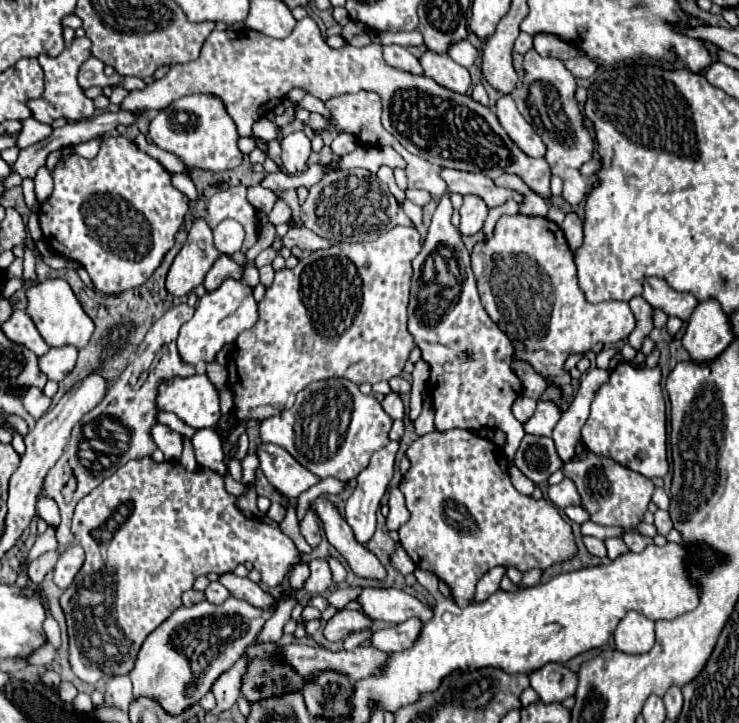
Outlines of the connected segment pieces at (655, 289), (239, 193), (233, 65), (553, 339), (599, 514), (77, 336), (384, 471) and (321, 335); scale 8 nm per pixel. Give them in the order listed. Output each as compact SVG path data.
M646 278L644 280L644 292L642 296L654 306L666 312L668 316L676 316L680 320L688 320L698 306L698 300L688 292L676 292L672 290L666 280L662 278Z
M228 186L224 190L216 190L208 200L208 224L210 228L216 228L222 220L232 218L240 222L246 230L246 240L242 244L240 252L246 252L258 242L258 224L256 216L258 210L248 202L246 198L246 186Z
M310 16L298 20L292 34L288 38L282 38L282 40L270 38L262 32L254 32L248 28L242 28L236 32L214 30L206 38L198 60L194 60L190 64L174 64L164 78L146 86L146 90L130 92L120 102L120 108L122 110L158 112L158 110L170 106L174 100L188 96L188 94L214 94L224 102L224 108L226 108L228 116L234 120L238 134L252 136L252 124L258 118L266 116L272 108L276 108L292 88L302 88L320 100L328 100L332 96L358 92L358 90L374 90L382 98L382 122L390 122L390 124L384 124L384 128L408 152L412 152L424 160L430 160L438 166L444 166L444 168L456 168L456 170L464 170L464 172L484 172L490 178L498 178L502 174L502 170L510 172L510 174L518 174L530 186L530 190L536 190L544 198L550 196L550 166L546 164L546 160L526 156L510 140L510 136L506 136L504 128L498 124L498 118L494 116L494 112L490 108L474 102L466 94L446 90L426 76L414 76L414 74L390 68L382 58L380 44L368 44L362 48L354 48L348 44L348 46L342 46L338 50L330 48L324 42L316 22Z
M524 214L502 216L488 242L478 242L472 250L472 270L476 274L478 292L488 316L514 342L514 358L528 362L546 382L562 390L562 398L572 398L572 378L564 370L570 354L590 350L594 344L614 344L626 340L634 330L634 314L626 302L590 304L578 286L574 252L570 250L564 232L548 218L532 218Z
M592 452L584 460L570 460L564 464L564 476L574 480L580 496L582 496L582 506L590 512L592 522L602 524L602 526L636 526L642 520L642 514L648 508L648 502L654 492L654 484L638 474L630 472L630 468L622 468L618 462L610 458L600 458Z
M56 278L56 280L44 280L40 284L34 284L26 292L26 298L28 298L28 314L34 320L40 336L46 340L48 346L60 348L60 346L70 344L76 348L84 348L88 344L88 340L94 332L94 322L84 312L82 304L74 296L74 292L66 280Z
M390 442L384 448L380 448L378 452L374 452L374 456L370 458L368 468L358 474L358 478L356 478L358 484L356 484L352 496L346 502L346 514L344 514L344 518L350 524L350 528L354 532L354 538L362 546L366 546L368 540L374 536L374 530L376 530L376 510L380 508L380 500L382 500L382 496L384 496L384 492L386 492L386 488L388 488L388 484L392 480L396 452L398 452L398 442Z
M396 226L392 230L388 230L386 234L382 234L378 240L374 242L364 242L364 244L336 244L328 250L316 250L310 252L308 256L302 256L296 268L284 268L278 270L274 276L274 284L266 290L262 302L258 304L258 322L254 324L254 328L242 332L238 336L238 340L234 342L234 352L232 352L232 360L228 362L228 386L234 394L234 408L236 408L236 420L252 420L252 418L260 418L266 420L270 416L280 414L286 408L294 406L296 394L300 390L304 390L310 382L314 380L326 380L326 378L348 378L354 384L376 384L380 380L390 380L394 376L400 376L404 370L404 364L412 352L414 338L410 336L406 324L408 324L408 298L410 298L410 280L412 280L412 260L414 256L418 256L422 244L420 244L420 234L414 226Z

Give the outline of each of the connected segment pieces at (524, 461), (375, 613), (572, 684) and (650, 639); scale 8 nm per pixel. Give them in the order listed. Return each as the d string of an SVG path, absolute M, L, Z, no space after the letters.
M532 434L524 436L524 440L514 456L514 464L534 484L548 480L550 474L554 474L556 470L562 468L562 460L558 458L558 454L554 450L552 438L532 436Z
M364 588L356 600L362 604L362 612L372 620L390 624L400 624L408 618L428 622L434 616L432 606L398 588Z
M546 664L530 674L530 686L540 694L544 704L562 702L564 698L574 696L576 684L578 676L562 664Z
M628 612L614 630L616 648L626 654L642 654L654 646L654 622L638 612Z

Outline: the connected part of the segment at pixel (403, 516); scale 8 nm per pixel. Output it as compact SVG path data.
M392 488L390 490L390 498L388 498L388 516L386 516L386 528L388 530L398 530L402 524L408 522L410 518L410 512L406 508L406 502L404 502L404 494L400 492L400 488Z

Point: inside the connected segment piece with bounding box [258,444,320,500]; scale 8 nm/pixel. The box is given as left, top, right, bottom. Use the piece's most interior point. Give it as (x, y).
(283, 472)

